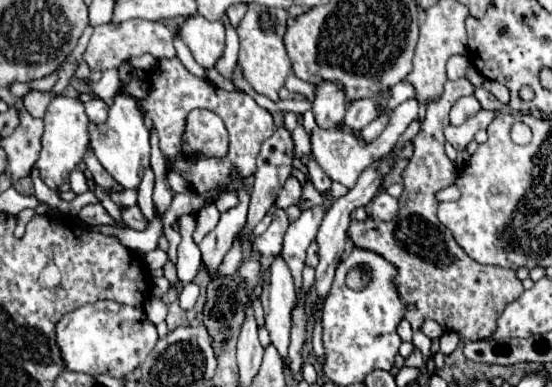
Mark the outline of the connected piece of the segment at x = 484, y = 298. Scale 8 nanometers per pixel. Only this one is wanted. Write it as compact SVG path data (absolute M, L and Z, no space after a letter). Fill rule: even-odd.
M469 79L447 81L443 95L433 107L427 107L427 117L417 133L413 145L415 153L409 159L407 169L403 171L405 193L399 205L397 219L377 221L367 219L361 223L349 225L349 237L357 247L365 247L377 251L387 261L391 261L399 273L395 277L397 291L403 301L407 301L407 321L413 331L421 329L425 319L435 319L443 329L455 331L465 341L487 339L497 329L497 319L503 309L523 295L523 285L515 275L515 269L503 269L495 265L481 265L471 259L459 245L455 247L455 239L451 231L441 225L437 219L435 193L453 185L457 179L457 165L451 163L443 151L445 145L445 127L449 125L449 111L459 97L473 95L475 87Z

